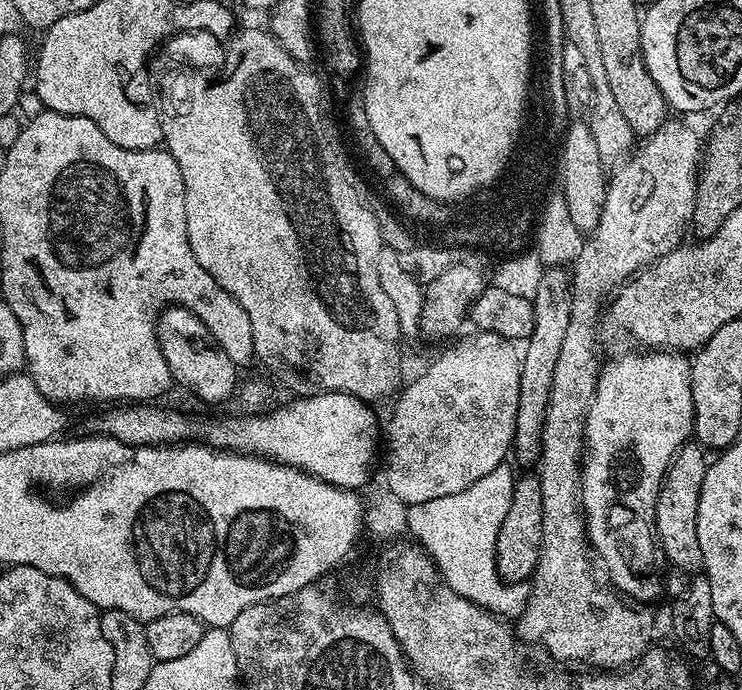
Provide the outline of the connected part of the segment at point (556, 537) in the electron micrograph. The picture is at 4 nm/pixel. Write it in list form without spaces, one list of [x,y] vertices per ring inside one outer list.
[[[666,122],[641,144],[644,145],[640,149],[637,147],[619,165],[621,168],[613,176],[611,173],[602,206],[602,218],[598,218],[598,226],[585,239],[575,264],[570,268],[572,277],[570,326],[566,330],[566,339],[562,342],[558,362],[554,366],[554,382],[550,386],[550,402],[546,408],[546,422],[542,428],[542,446],[538,461],[538,475],[542,490],[542,550],[536,573],[530,581],[528,605],[514,624],[514,631],[521,641],[541,640],[554,659],[581,660],[584,666],[591,666],[596,670],[627,668],[629,664],[635,664],[637,660],[642,659],[653,647],[652,620],[640,609],[643,607],[629,602],[607,583],[600,584],[595,570],[592,569],[594,560],[590,555],[588,534],[584,531],[584,514],[580,502],[584,420],[592,405],[596,393],[596,380],[600,377],[602,367],[602,360],[596,357],[596,332],[598,336],[602,309],[609,297],[627,284],[637,272],[681,247],[683,240],[680,239],[683,238],[684,231],[686,233],[689,231],[692,223],[698,165],[702,160],[701,137],[699,140],[695,130],[687,128],[684,124]]]

